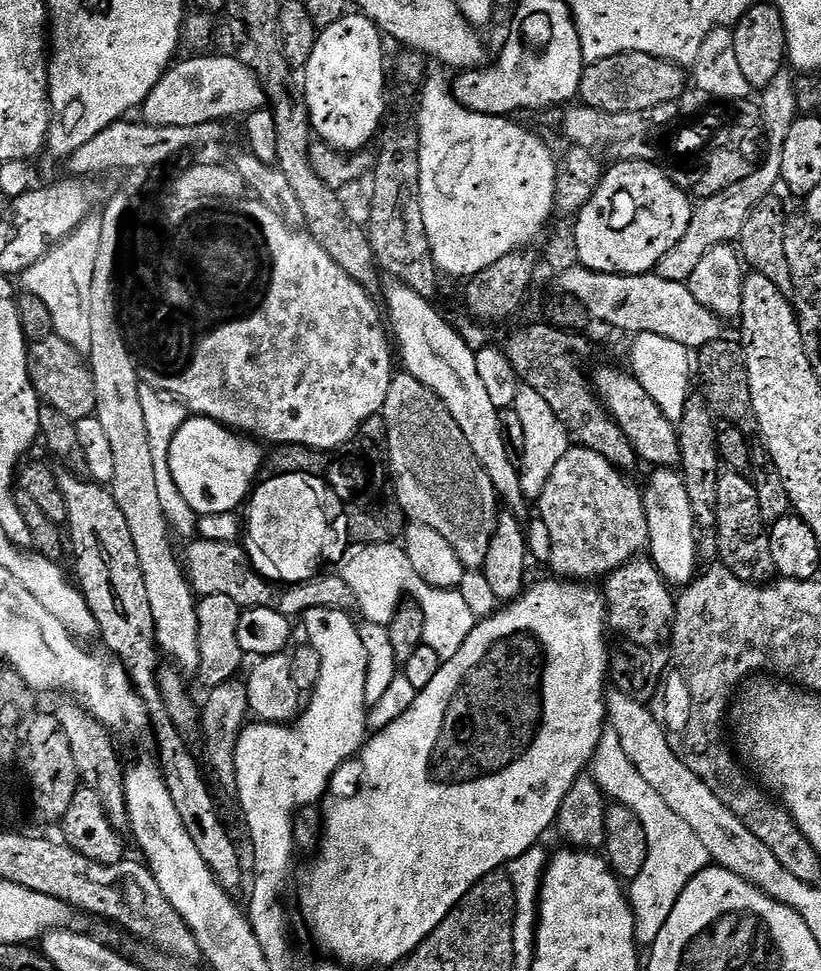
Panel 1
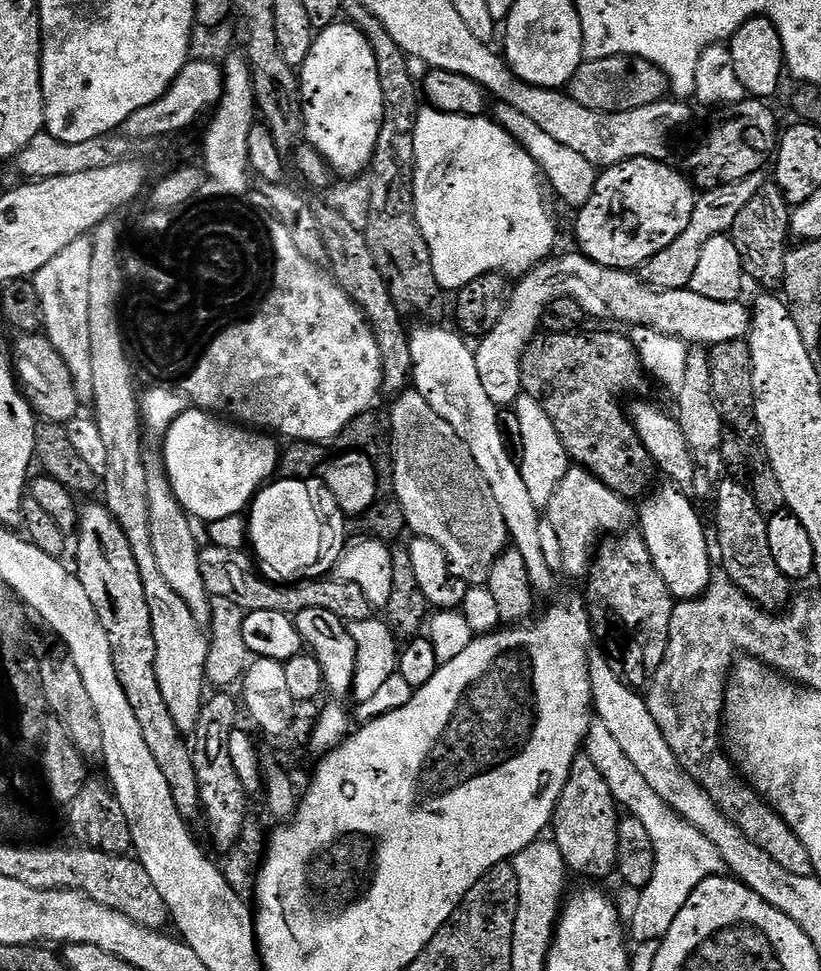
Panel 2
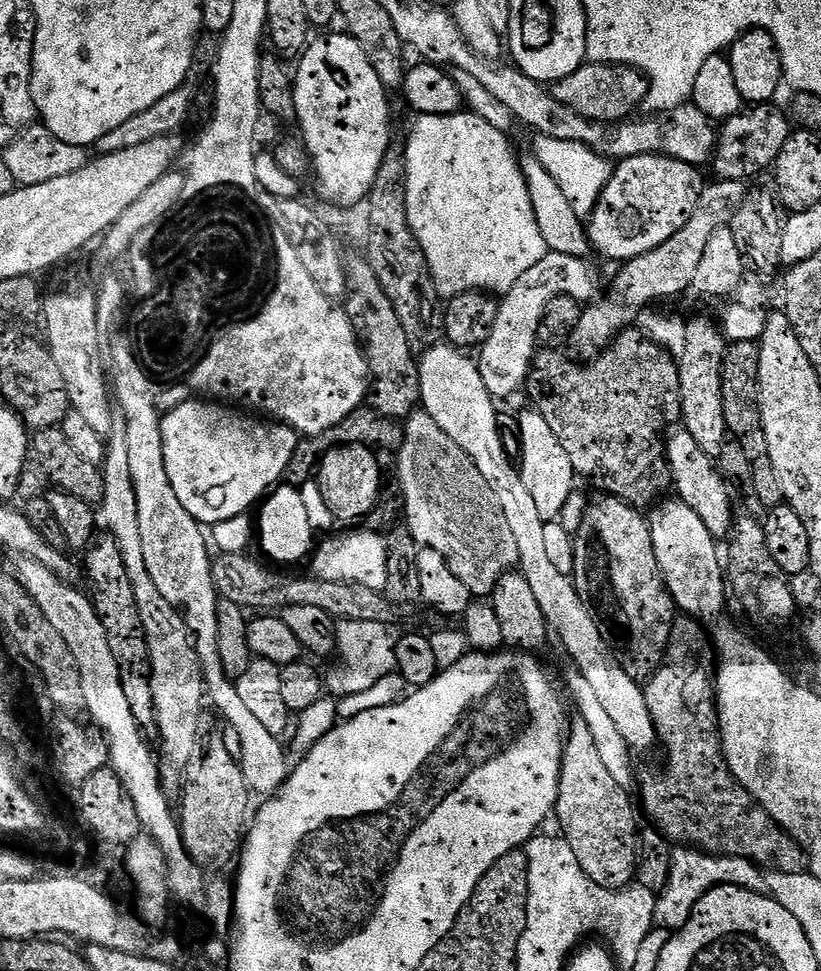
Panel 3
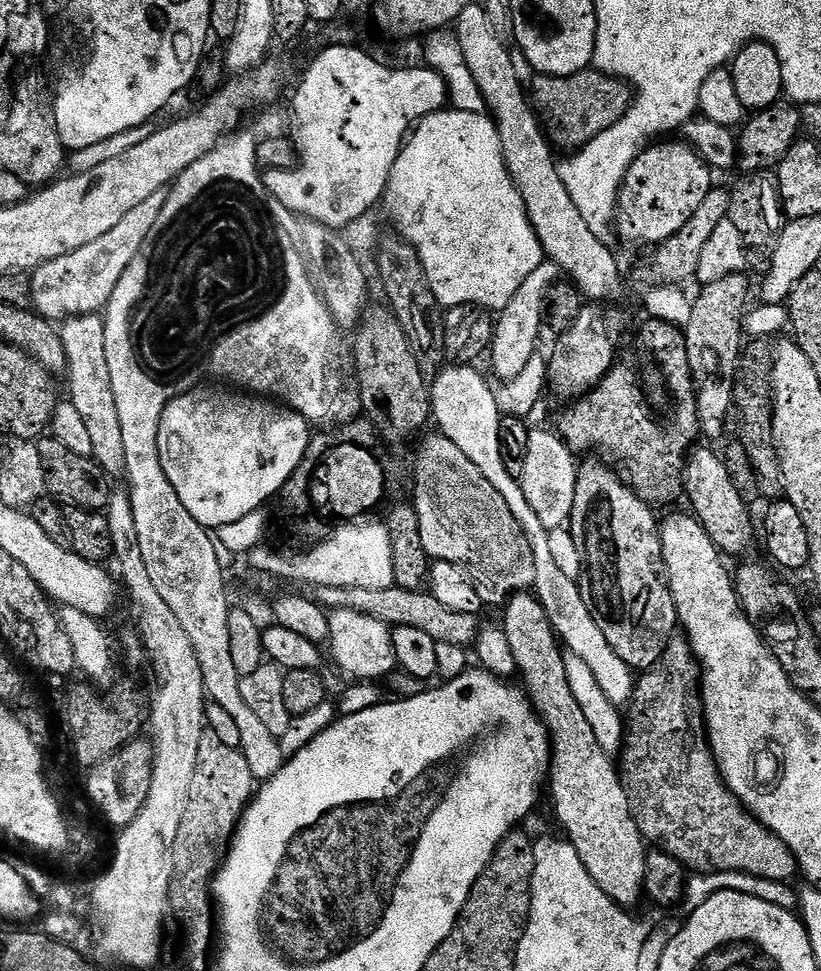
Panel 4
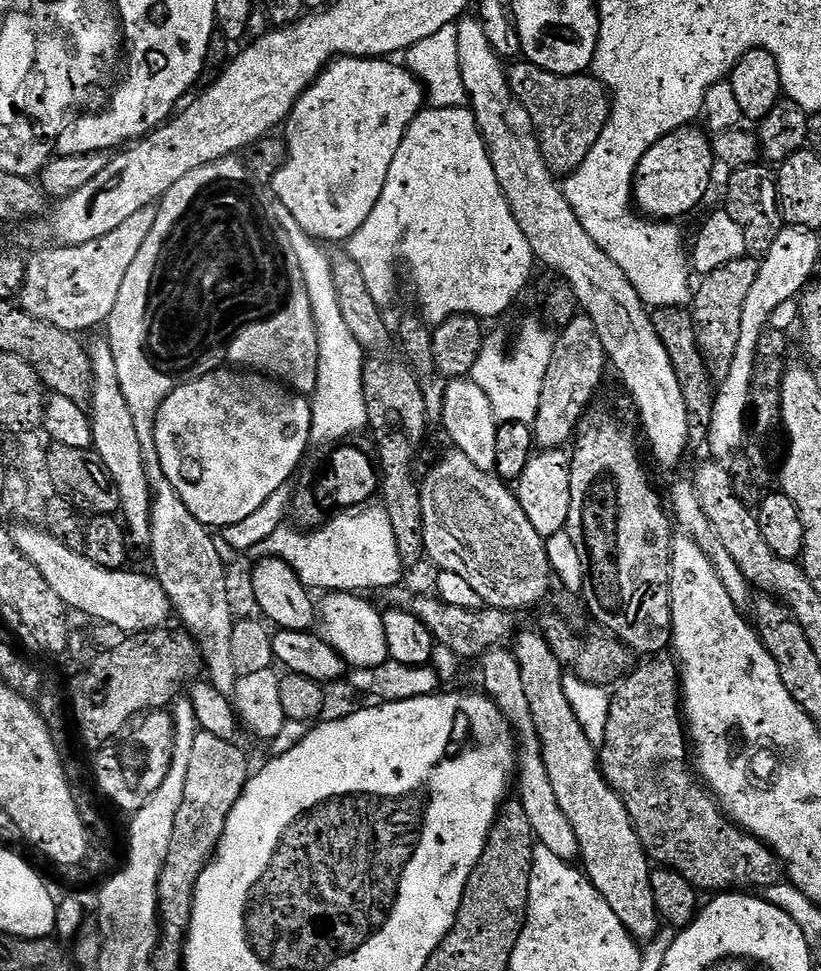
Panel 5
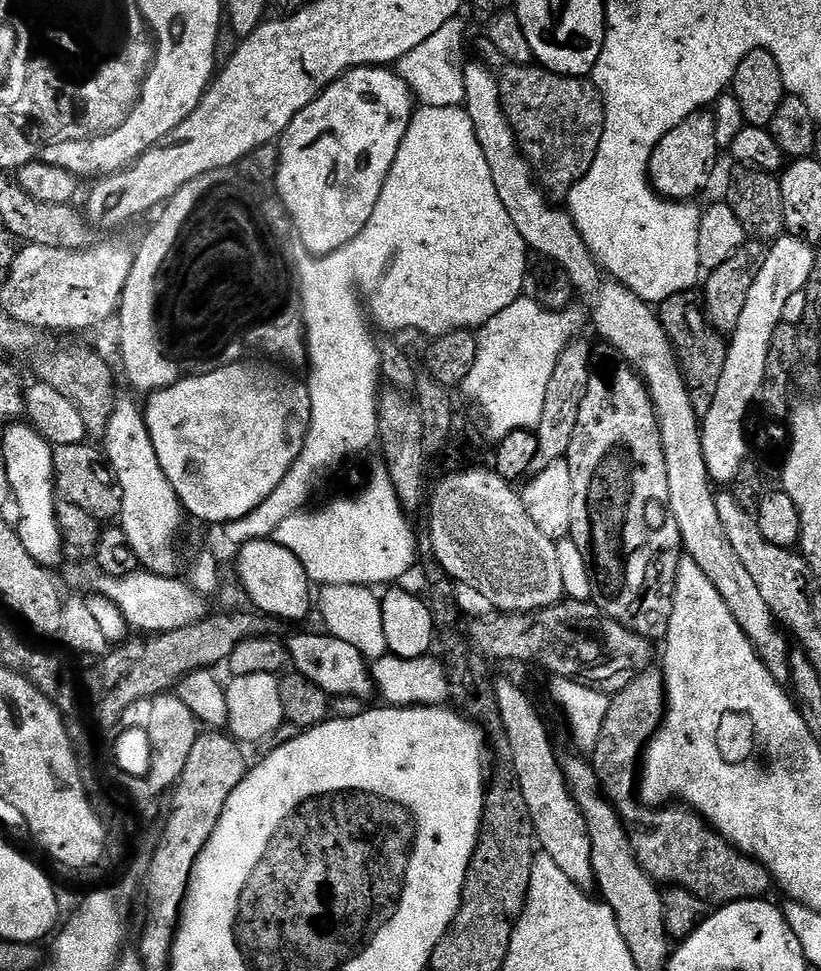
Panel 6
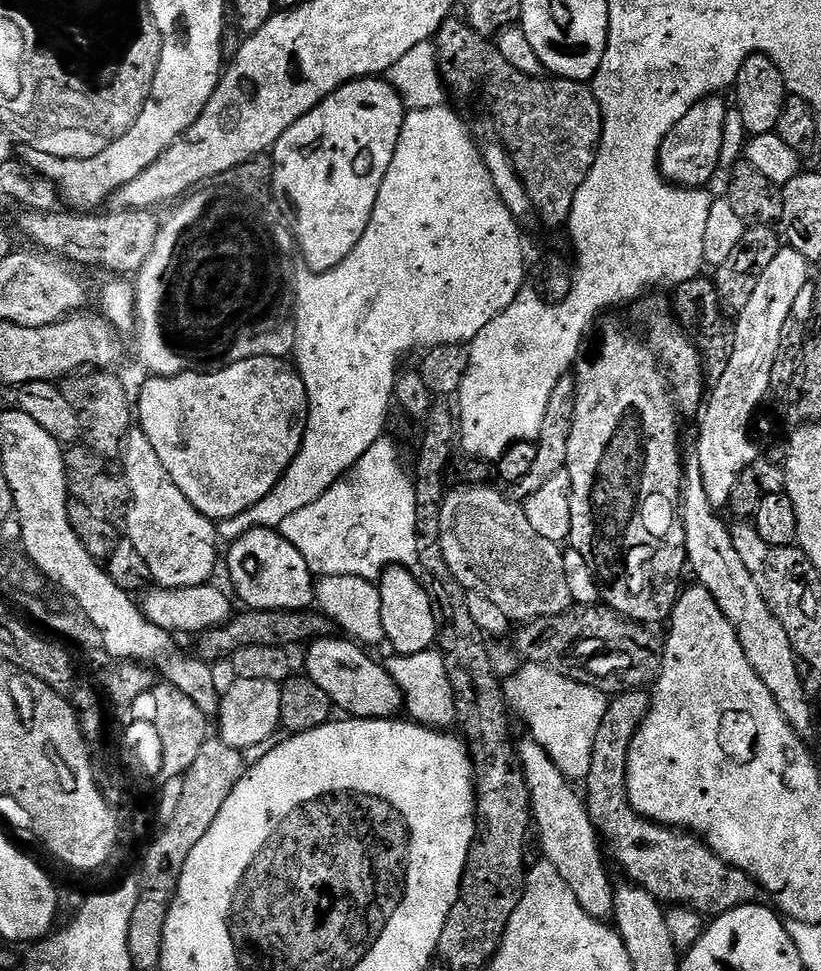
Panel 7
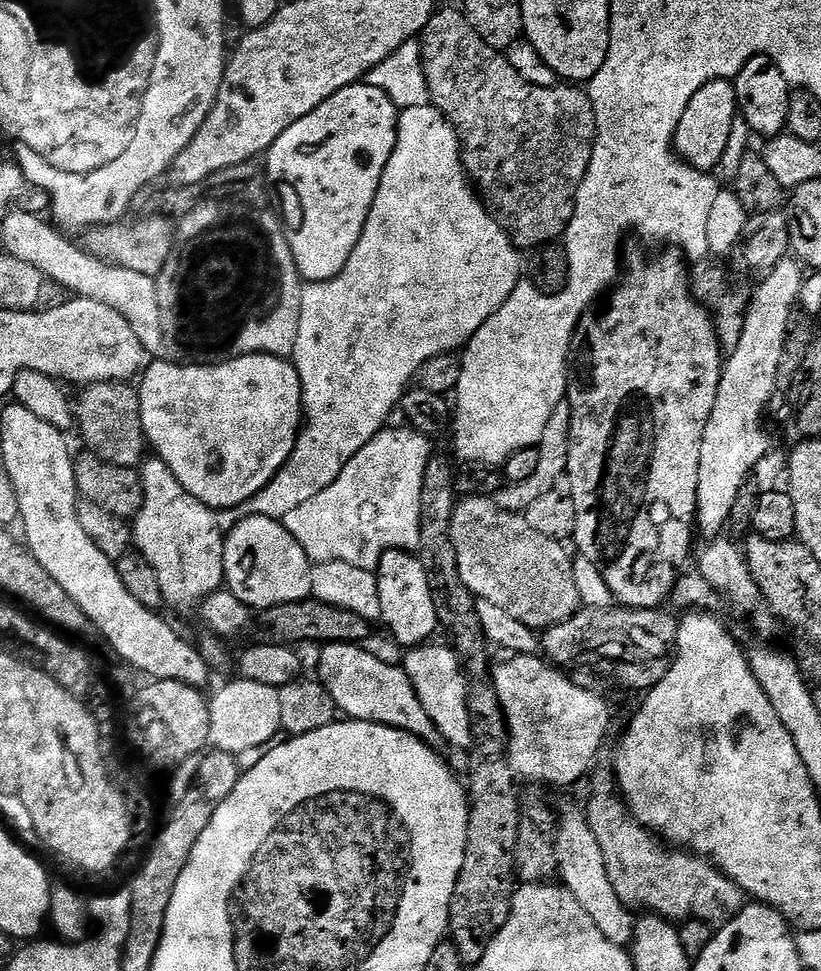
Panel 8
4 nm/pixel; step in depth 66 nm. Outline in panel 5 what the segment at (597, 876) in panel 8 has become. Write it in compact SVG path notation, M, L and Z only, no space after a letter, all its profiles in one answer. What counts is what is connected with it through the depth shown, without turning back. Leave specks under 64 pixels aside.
M497 646L485 652L479 664L480 676L484 679L483 691L500 707L518 737L514 773L515 779L520 779L518 803L526 810L526 818L530 818L530 826L538 843L546 846L546 850L558 854L558 858L575 861L580 854L578 834L574 834L574 826L570 826L570 818L566 818L562 806L558 804L558 797L554 794L554 785L550 782L550 774L547 773L544 761L544 746L536 733L534 714L530 714L530 701L526 699L522 687L522 670L516 661L516 653L507 647Z

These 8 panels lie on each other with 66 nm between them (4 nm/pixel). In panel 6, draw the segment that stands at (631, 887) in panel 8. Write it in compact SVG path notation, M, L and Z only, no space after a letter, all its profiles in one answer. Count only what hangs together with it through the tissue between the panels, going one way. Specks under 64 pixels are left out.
M653 666L639 672L630 686L609 699L598 746L590 754L604 798L620 813L642 870L657 885L690 890L709 906L767 897L774 888L772 875L757 860L736 849L699 812L687 806L649 806L638 799L638 769L648 741L664 723L665 707L663 671Z

